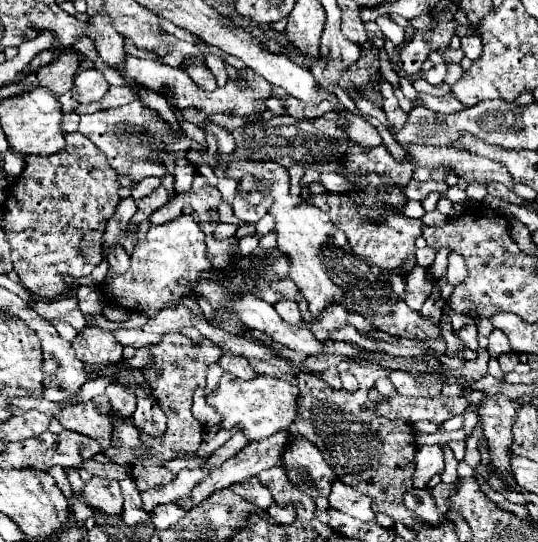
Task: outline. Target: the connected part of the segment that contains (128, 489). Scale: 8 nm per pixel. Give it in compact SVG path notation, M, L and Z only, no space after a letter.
M124 478L120 480L120 488L124 494L124 512L122 512L122 520L128 526L134 526L138 522L148 520L148 514L142 510L142 498L140 498L140 490L136 488L132 478Z

